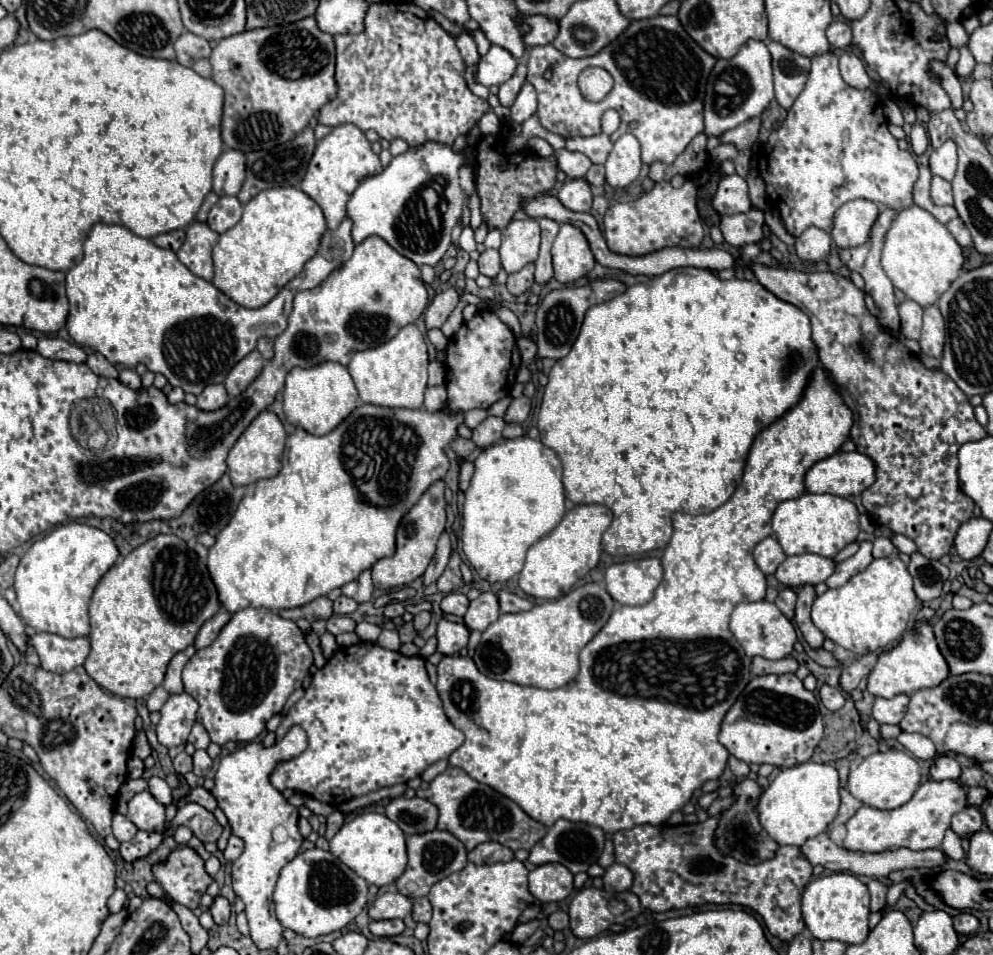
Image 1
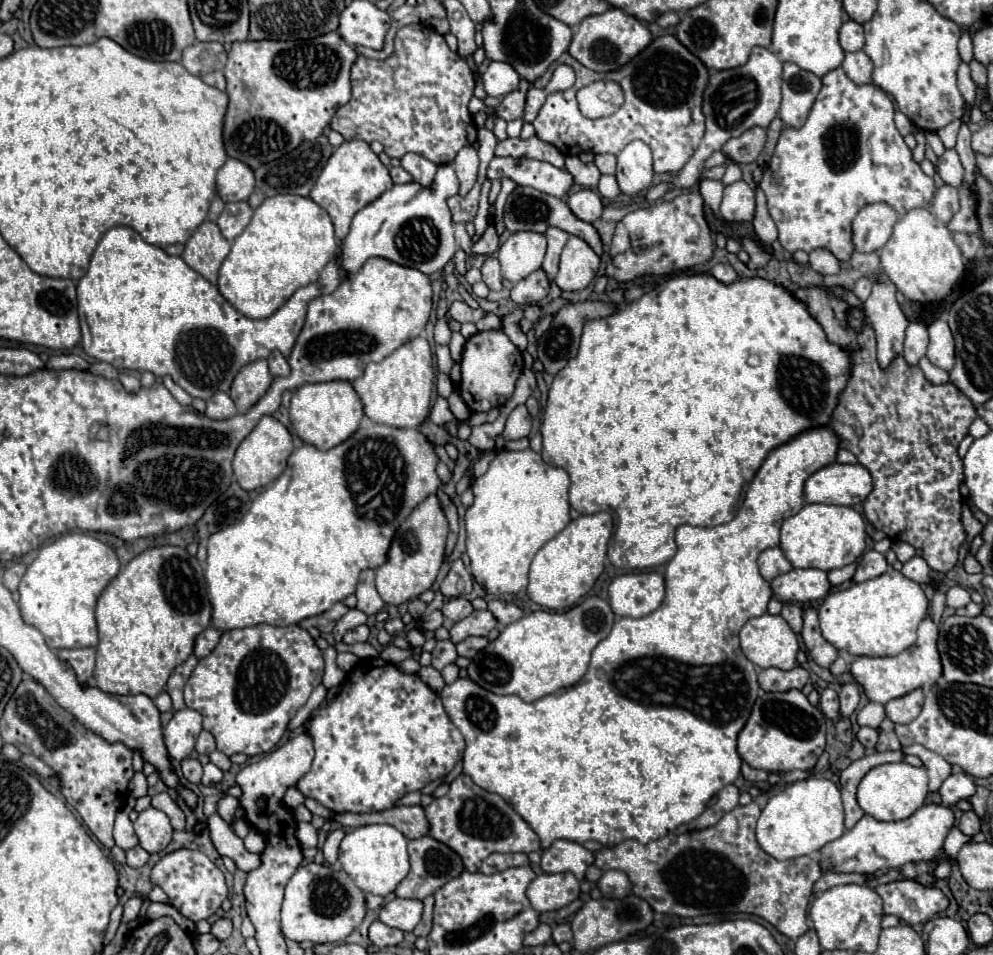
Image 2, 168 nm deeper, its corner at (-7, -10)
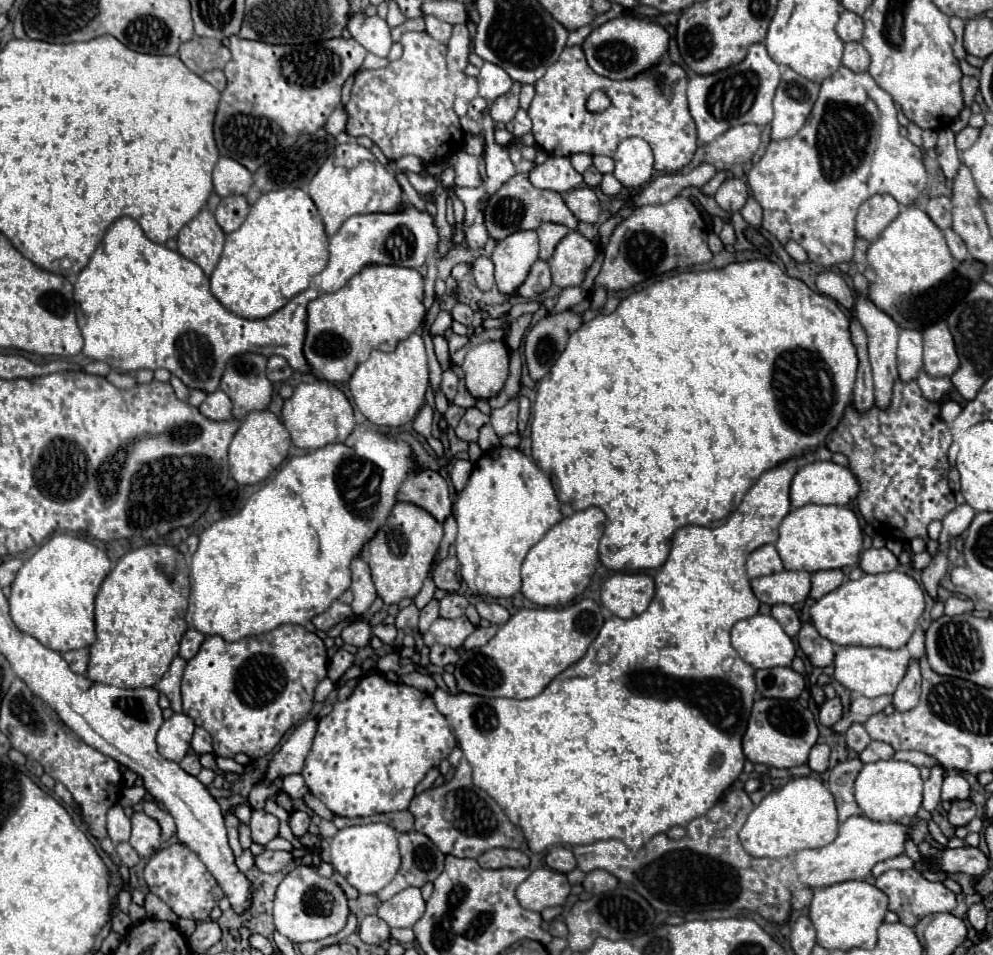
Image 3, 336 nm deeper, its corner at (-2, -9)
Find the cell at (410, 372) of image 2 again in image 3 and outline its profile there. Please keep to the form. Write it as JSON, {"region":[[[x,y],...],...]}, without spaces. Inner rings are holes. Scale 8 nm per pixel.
{"region":[[[415,332],[407,340],[403,340],[395,352],[375,352],[371,358],[357,366],[355,374],[349,380],[349,390],[353,402],[361,410],[361,414],[377,426],[399,428],[411,422],[423,400],[425,390],[429,388],[429,370],[427,370],[427,354],[423,346],[423,338]]]}

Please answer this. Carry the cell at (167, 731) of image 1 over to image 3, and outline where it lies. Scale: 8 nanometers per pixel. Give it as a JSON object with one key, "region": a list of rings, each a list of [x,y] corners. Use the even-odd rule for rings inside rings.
{"region":[[[173,714],[157,732],[157,746],[159,754],[167,760],[181,762],[183,756],[189,752],[189,742],[195,730],[193,718],[187,714]]]}

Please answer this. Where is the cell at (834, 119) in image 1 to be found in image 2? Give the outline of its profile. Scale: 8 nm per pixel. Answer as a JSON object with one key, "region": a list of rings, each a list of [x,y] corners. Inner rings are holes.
{"region":[[[842,67],[822,77],[822,89],[816,103],[800,129],[782,129],[774,155],[764,167],[760,187],[768,199],[768,211],[778,227],[778,239],[788,253],[798,249],[810,253],[814,249],[828,249],[838,261],[848,261],[852,245],[852,221],[856,213],[870,203],[884,201],[896,209],[898,215],[906,215],[916,207],[930,207],[934,197],[934,179],[924,175],[920,165],[912,157],[912,149],[904,143],[904,137],[894,125],[894,103],[876,85],[856,85]]]}

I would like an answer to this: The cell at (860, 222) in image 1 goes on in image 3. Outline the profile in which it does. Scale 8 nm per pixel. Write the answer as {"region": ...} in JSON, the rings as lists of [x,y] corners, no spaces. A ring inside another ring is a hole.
{"region":[[[889,194],[871,196],[865,200],[857,212],[855,218],[855,230],[857,238],[861,240],[875,240],[879,234],[893,222],[893,218],[899,214],[899,204]]]}

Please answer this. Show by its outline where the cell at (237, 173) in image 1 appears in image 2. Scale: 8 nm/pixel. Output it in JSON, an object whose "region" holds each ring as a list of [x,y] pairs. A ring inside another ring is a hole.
{"region":[[[228,159],[218,169],[216,187],[224,203],[246,201],[254,191],[254,171],[238,159]]]}

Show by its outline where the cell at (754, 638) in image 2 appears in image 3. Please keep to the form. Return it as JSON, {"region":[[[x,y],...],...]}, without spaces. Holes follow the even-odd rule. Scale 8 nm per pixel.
{"region":[[[755,614],[739,620],[731,630],[731,644],[753,668],[791,666],[795,644],[773,616]]]}

